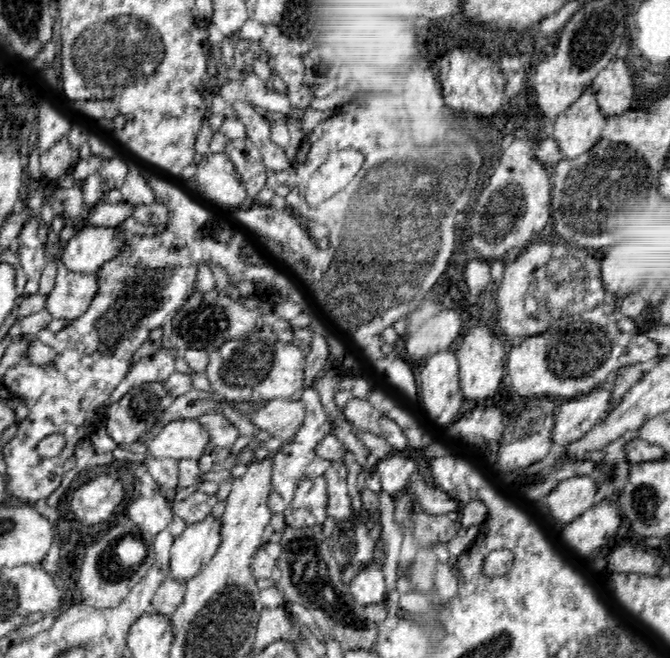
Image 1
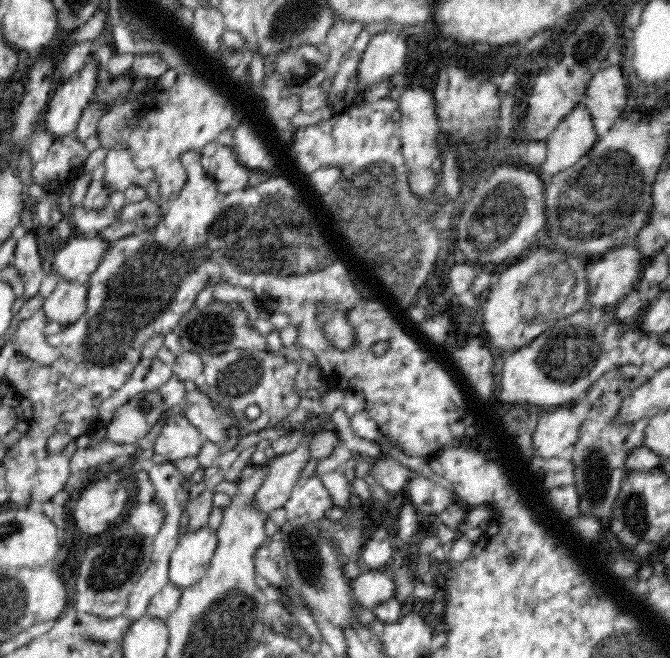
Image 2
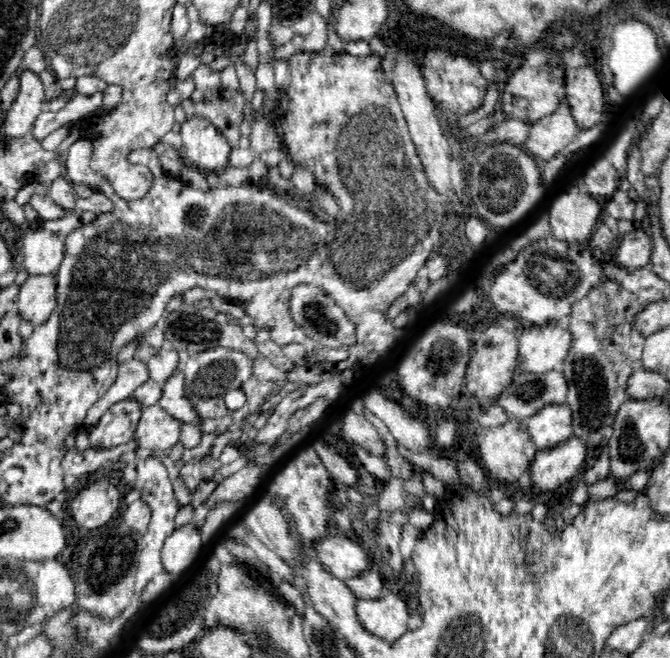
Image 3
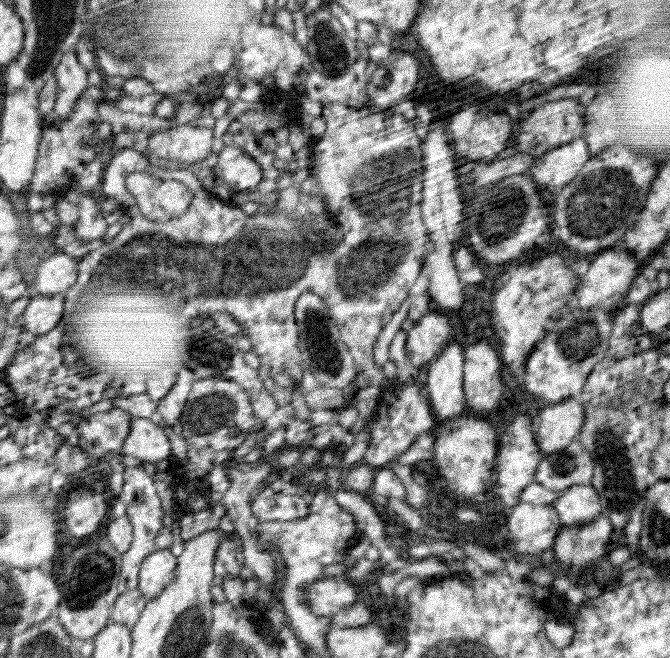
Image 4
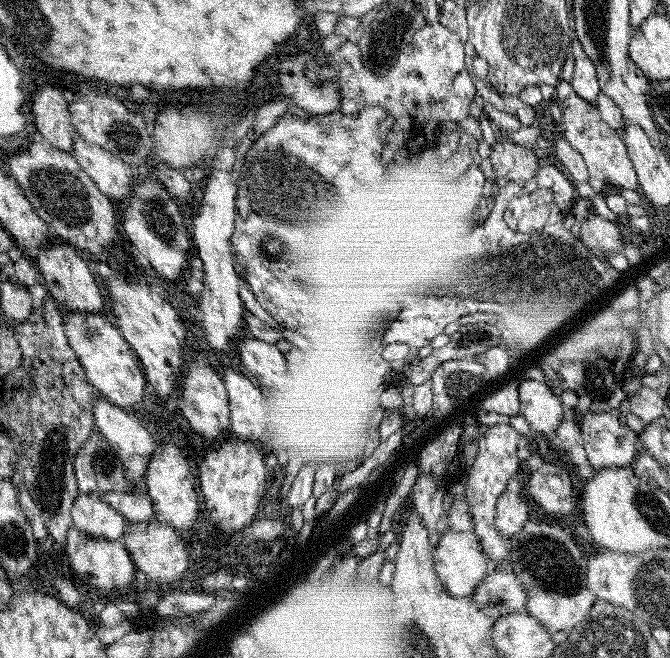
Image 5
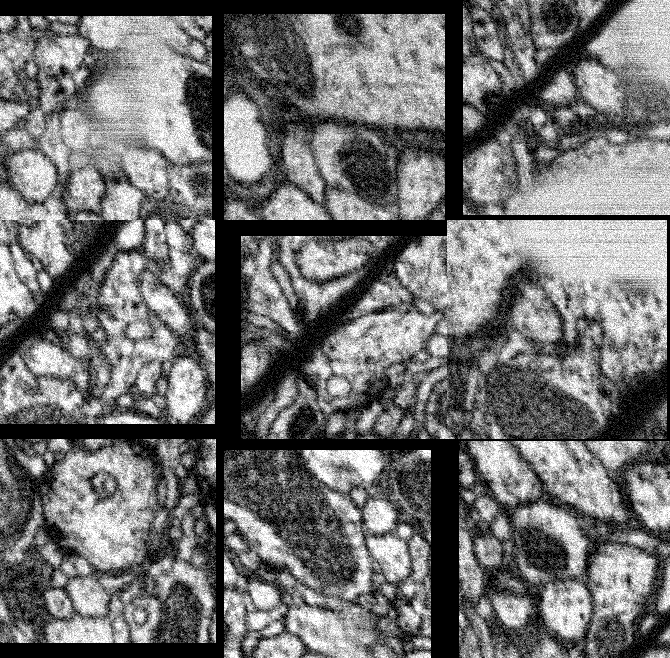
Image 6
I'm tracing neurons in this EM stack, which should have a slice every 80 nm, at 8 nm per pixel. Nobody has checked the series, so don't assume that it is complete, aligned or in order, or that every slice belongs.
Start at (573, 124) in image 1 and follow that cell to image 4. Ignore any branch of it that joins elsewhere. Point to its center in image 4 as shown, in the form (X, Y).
(561, 165)

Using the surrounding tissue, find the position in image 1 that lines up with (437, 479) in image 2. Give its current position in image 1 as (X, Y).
(433, 476)

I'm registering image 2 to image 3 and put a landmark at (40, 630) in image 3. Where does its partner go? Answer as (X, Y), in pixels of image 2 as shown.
(32, 638)

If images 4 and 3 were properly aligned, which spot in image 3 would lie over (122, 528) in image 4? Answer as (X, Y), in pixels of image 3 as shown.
(136, 517)

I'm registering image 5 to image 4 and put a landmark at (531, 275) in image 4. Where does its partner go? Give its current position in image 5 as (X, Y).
(133, 274)

